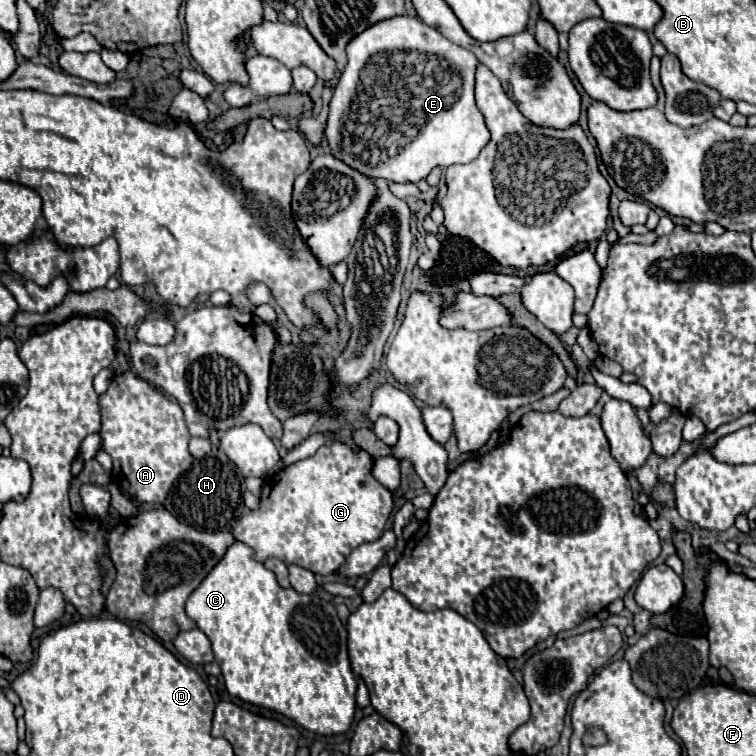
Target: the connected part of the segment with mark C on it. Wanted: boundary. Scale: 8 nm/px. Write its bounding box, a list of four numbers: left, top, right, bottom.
[186,542,356,734]

